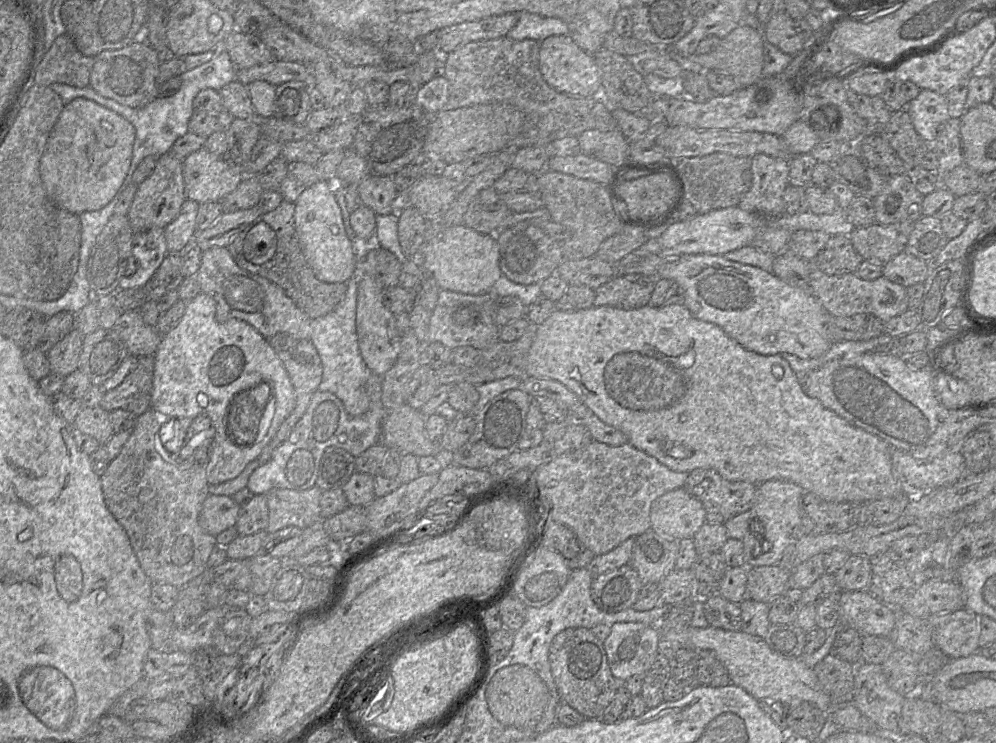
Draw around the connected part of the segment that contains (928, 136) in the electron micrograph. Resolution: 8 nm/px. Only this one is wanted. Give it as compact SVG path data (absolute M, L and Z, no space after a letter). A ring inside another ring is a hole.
M922 89L918 96L906 105L905 109L916 132L928 144L934 142L940 127L950 119L945 96Z

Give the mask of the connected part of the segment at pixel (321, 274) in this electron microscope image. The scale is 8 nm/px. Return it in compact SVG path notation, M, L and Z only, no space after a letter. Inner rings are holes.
M320 180L304 189L295 202L295 229L303 254L315 276L323 282L347 283L358 258L346 234L332 183Z

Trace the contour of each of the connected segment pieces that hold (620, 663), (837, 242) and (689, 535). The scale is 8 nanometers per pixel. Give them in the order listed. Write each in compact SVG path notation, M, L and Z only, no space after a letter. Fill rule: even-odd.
M618 622L611 626L609 636L603 641L612 675L624 683L634 675L645 675L650 670L662 648L662 636L656 625L642 622Z
M834 235L831 236L826 245L819 251L813 260L807 260L813 262L813 266L828 275L843 275L848 273L855 273L863 261L863 258L855 250L852 241L847 235Z
M684 488L656 499L651 506L651 529L660 537L675 541L693 539L707 523L703 504Z

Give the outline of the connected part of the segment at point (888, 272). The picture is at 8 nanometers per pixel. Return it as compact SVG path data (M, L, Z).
M903 251L884 263L882 274L891 282L907 288L925 282L929 275L929 263Z

